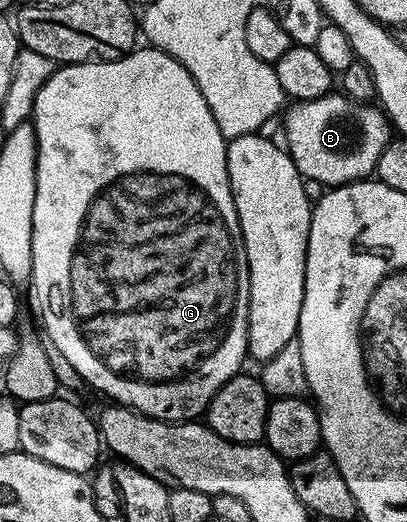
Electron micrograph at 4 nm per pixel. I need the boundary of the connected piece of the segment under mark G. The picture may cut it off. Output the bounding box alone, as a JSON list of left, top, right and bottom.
[31,46,249,422]

